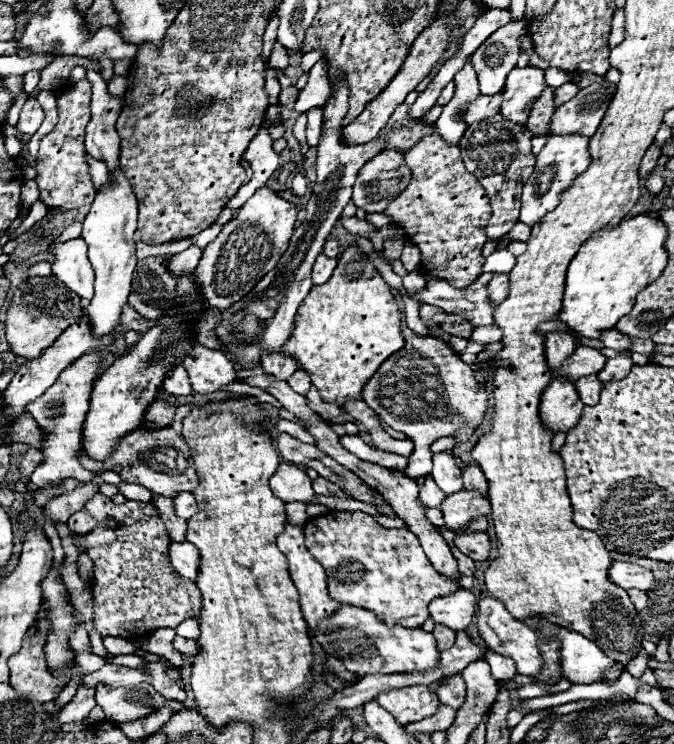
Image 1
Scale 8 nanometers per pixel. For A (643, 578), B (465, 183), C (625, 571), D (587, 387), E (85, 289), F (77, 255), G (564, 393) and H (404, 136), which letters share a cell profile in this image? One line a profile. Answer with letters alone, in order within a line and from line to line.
A C
B
D
E F
G
H

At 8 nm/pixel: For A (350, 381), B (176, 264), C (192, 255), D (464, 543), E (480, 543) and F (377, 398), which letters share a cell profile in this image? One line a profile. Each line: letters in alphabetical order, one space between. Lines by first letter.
A
B C
D E
F

